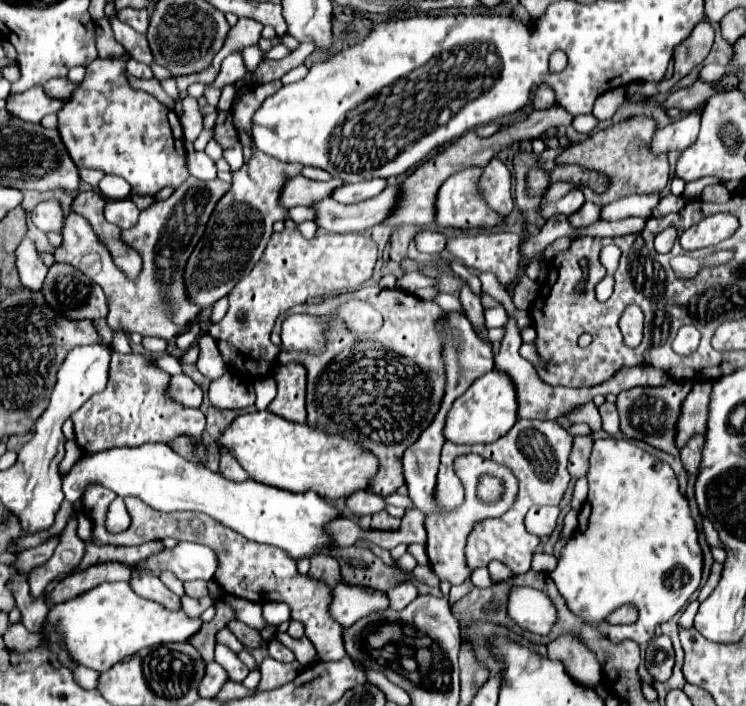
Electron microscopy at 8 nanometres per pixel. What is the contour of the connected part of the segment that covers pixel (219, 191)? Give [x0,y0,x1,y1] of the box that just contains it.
[54,176,228,340]

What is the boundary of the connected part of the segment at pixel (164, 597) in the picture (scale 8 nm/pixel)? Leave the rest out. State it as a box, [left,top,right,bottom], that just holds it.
[130,576,182,610]

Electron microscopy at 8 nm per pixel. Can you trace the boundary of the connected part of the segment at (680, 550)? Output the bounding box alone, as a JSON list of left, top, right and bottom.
[550,438,702,644]

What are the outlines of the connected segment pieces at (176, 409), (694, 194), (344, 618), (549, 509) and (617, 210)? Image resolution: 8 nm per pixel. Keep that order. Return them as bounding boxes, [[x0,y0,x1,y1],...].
[[74,354,206,460],[686,178,720,200],[330,584,390,628],[526,506,558,536],[600,194,658,222]]

